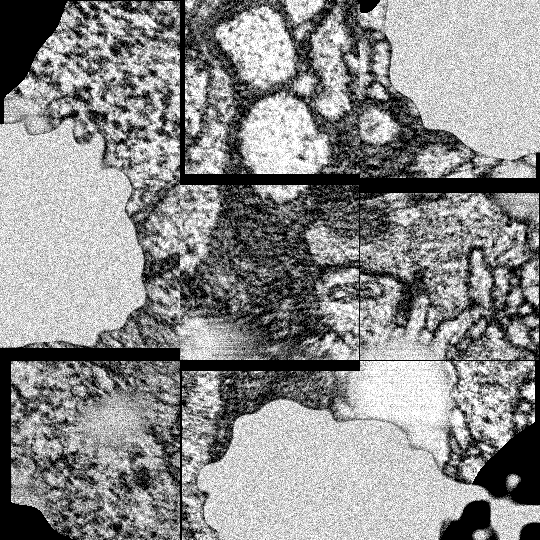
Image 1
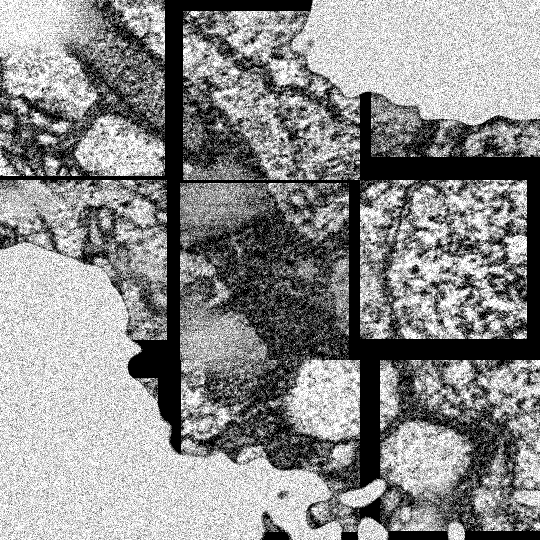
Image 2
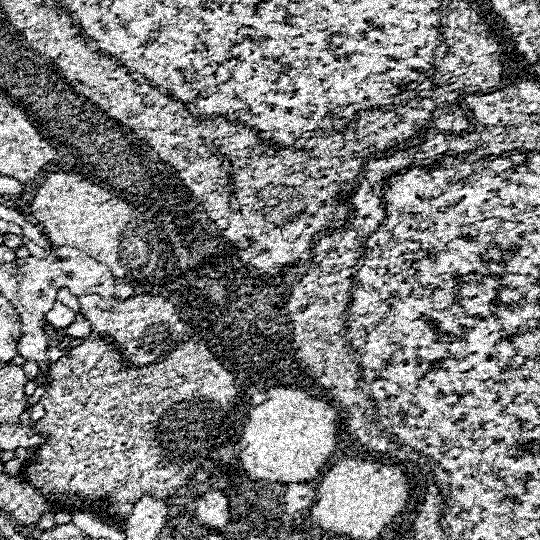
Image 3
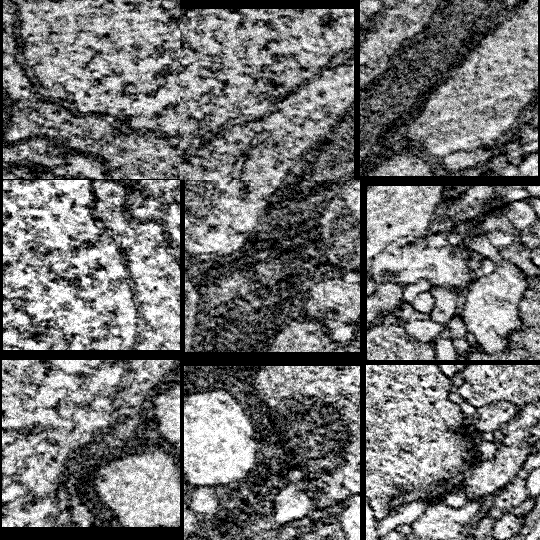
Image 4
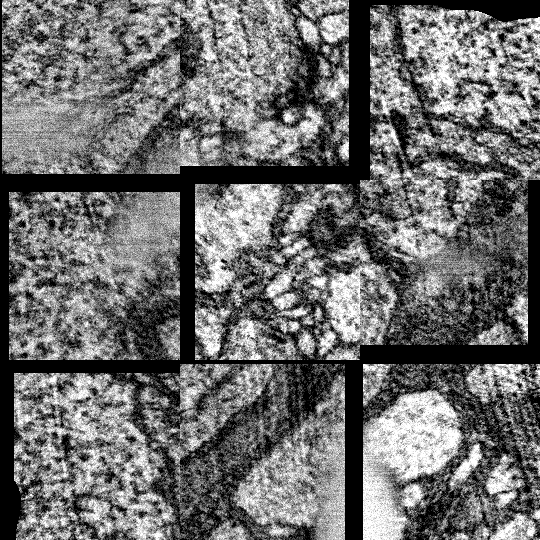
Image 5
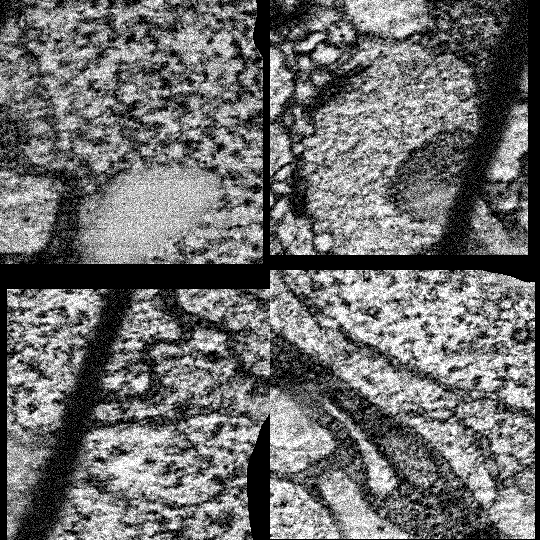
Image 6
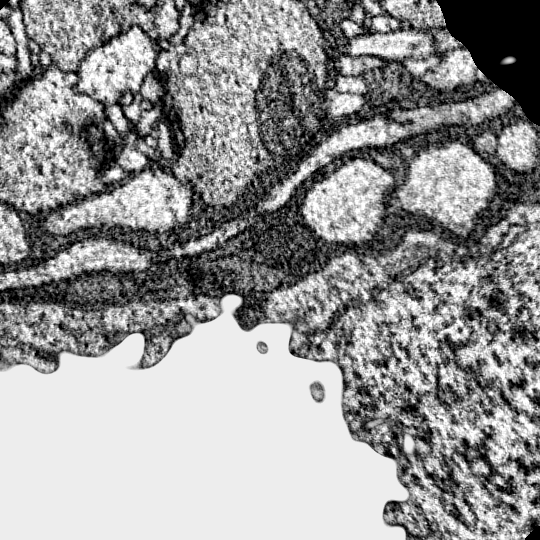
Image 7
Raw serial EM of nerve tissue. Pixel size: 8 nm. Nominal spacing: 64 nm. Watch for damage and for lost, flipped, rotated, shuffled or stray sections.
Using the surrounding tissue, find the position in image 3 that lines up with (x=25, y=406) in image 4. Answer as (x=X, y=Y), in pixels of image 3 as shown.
(x=463, y=407)

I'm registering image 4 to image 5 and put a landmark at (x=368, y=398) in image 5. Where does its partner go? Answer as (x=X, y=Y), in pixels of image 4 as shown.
(x=162, y=378)

